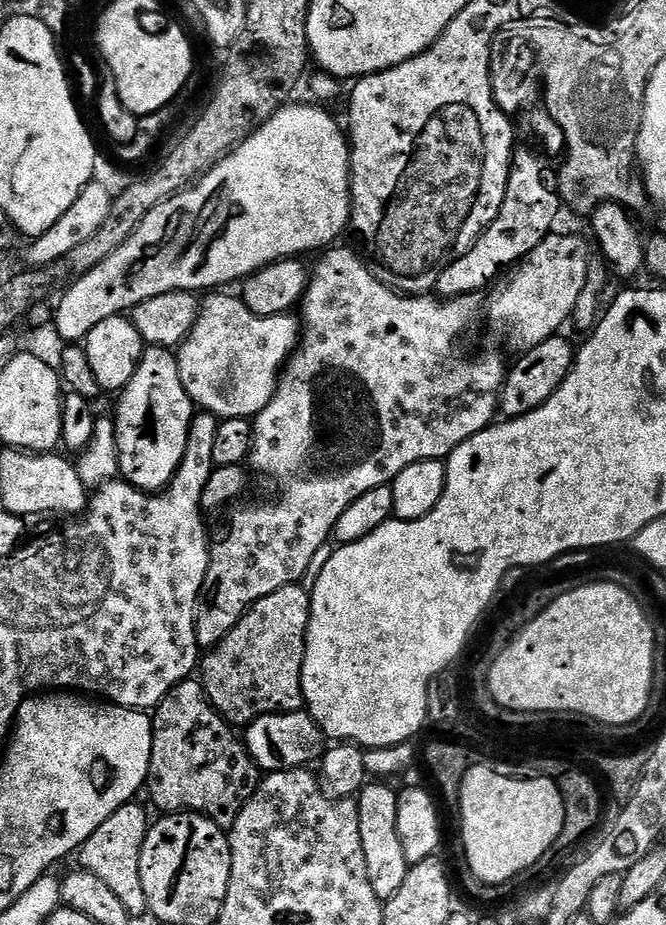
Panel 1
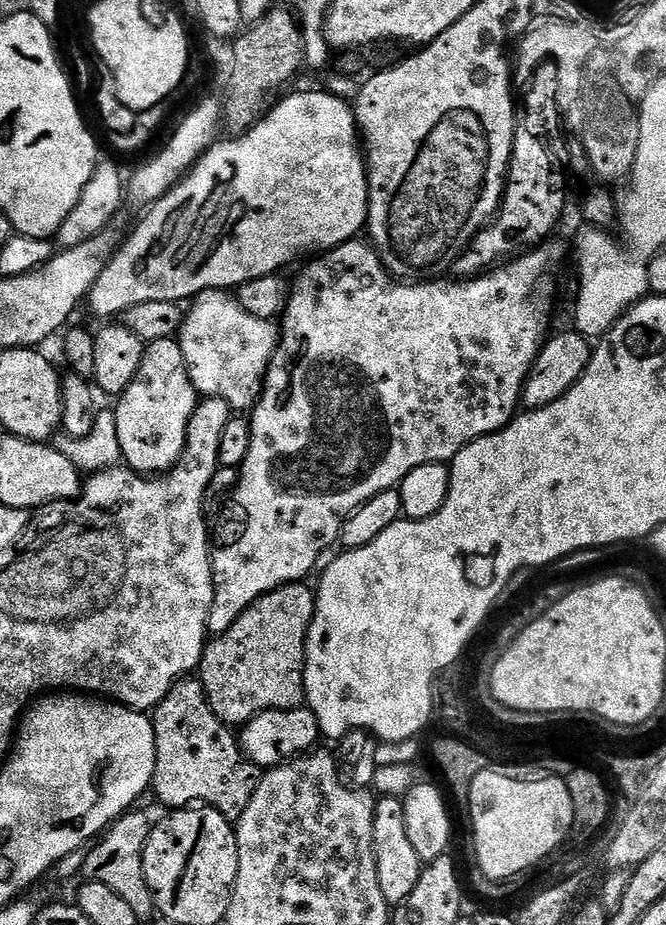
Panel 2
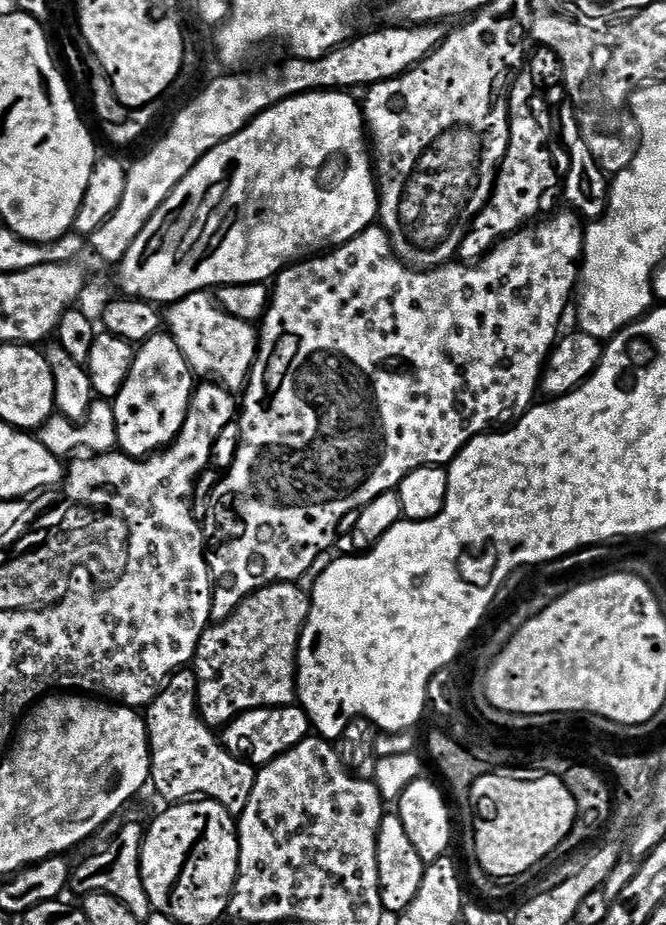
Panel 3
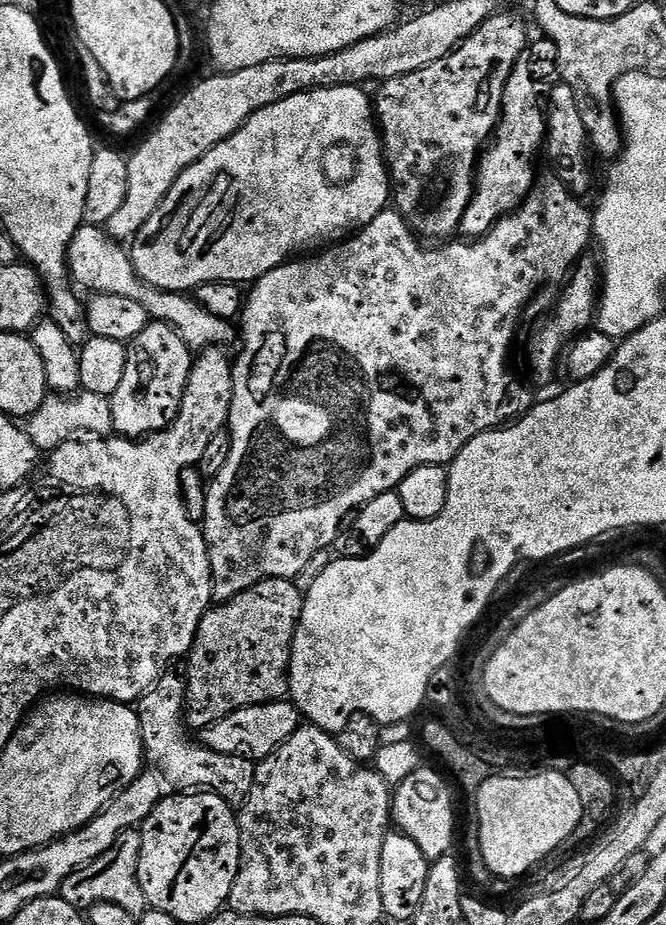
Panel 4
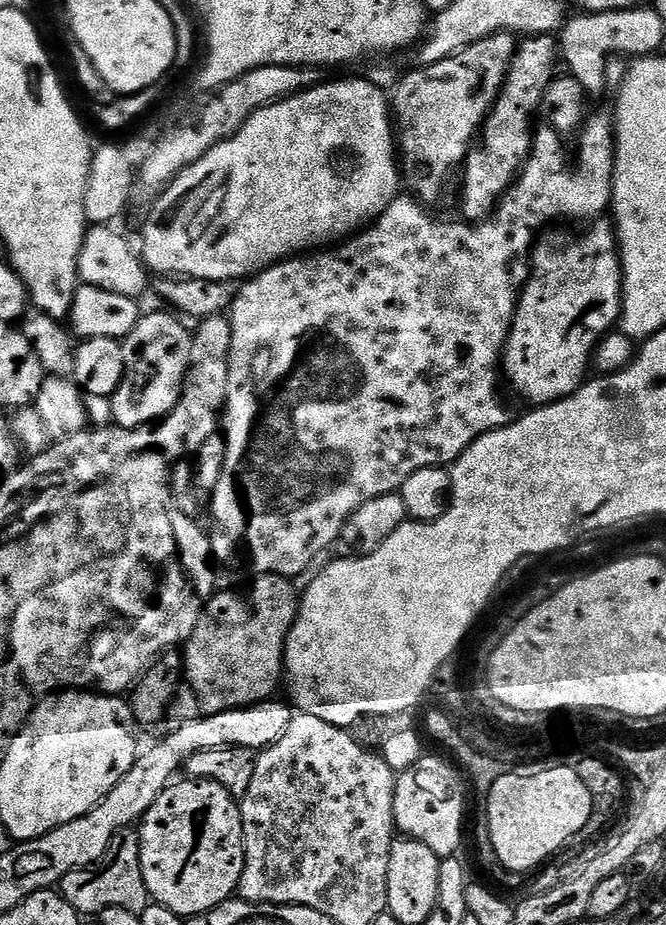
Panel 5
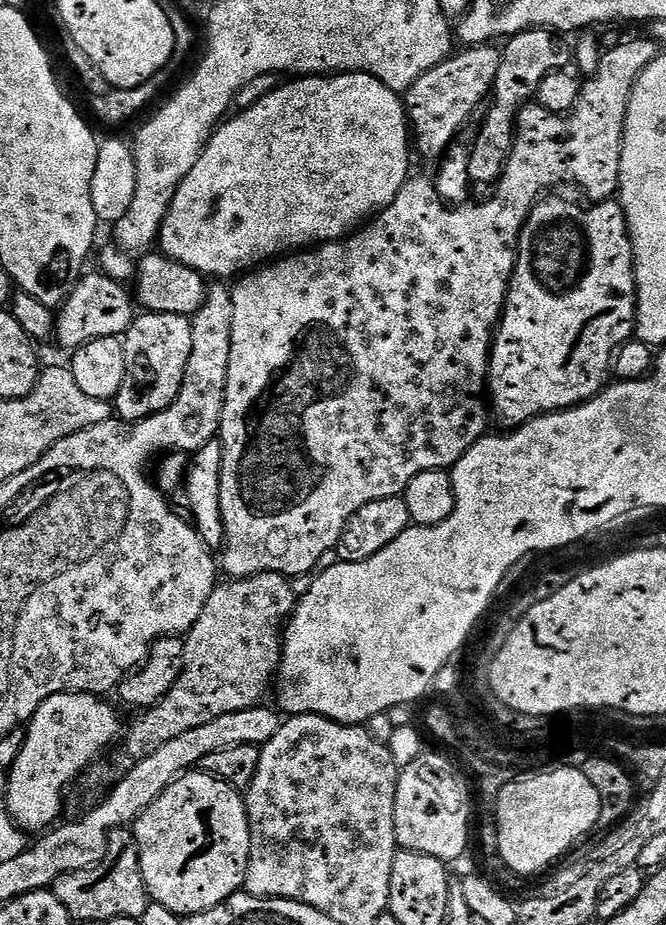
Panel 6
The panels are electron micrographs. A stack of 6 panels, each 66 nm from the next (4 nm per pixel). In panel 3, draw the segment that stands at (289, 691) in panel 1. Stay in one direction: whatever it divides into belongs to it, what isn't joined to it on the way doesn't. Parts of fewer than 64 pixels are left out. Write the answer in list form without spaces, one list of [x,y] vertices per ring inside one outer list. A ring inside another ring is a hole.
[[[296,582],[267,584],[265,588],[259,588],[257,592],[247,596],[237,606],[234,614],[230,614],[225,620],[209,623],[198,642],[194,661],[196,679],[200,682],[196,691],[198,704],[201,709],[206,710],[209,724],[223,726],[235,716],[255,708],[286,708],[297,703],[296,655],[311,605],[309,593],[301,590]]]

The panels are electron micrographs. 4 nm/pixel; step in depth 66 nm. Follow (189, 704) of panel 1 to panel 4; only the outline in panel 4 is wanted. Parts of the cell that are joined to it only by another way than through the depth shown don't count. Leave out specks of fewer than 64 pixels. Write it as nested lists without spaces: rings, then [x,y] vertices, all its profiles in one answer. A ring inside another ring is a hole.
[[[169,670],[158,678],[158,682],[138,701],[140,731],[144,734],[144,747],[147,755],[152,756],[159,770],[176,790],[207,790],[216,792],[233,806],[242,806],[248,801],[248,795],[254,790],[256,781],[255,759],[246,756],[227,756],[215,752],[203,742],[191,744],[188,732],[180,725],[180,720],[172,716],[163,704],[180,704],[186,697],[186,676],[183,671]],[[156,708],[160,708],[156,712]]]

